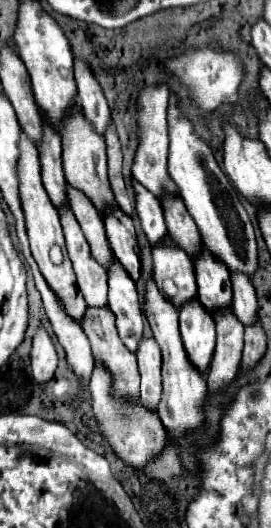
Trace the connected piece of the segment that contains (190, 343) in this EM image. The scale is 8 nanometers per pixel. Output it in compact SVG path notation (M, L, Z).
M199 300L181 306L179 312L181 340L191 364L205 376L215 350L215 322Z

